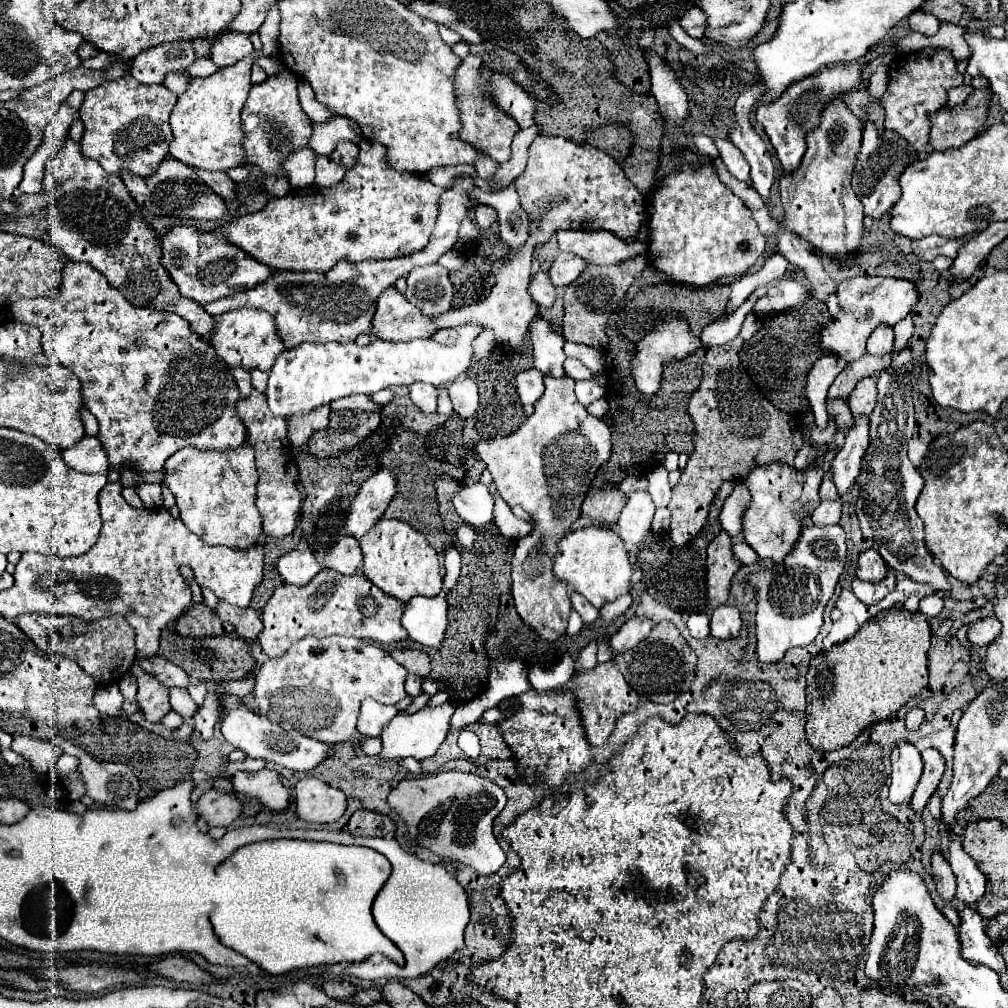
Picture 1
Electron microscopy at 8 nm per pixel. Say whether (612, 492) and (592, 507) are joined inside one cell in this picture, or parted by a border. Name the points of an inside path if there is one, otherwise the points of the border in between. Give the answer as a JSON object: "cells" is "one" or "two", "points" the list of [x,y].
{"cells":"one","points":[[605,504]]}

